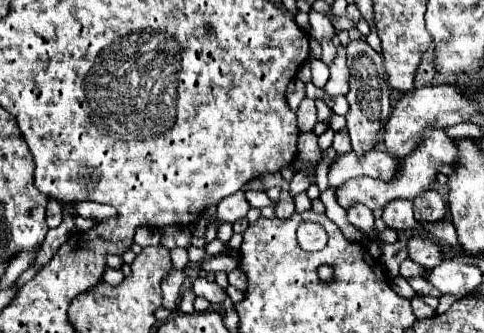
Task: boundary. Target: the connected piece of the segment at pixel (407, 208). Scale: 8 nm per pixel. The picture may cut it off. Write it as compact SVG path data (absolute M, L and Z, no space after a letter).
M395 199L393 203L387 203L385 209L383 209L383 221L395 231L413 229L413 231L425 235L421 223L415 221L415 217L413 217L413 203L411 201Z

